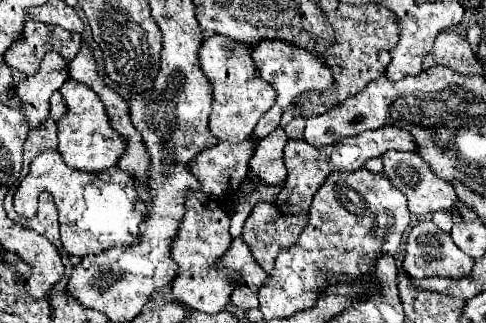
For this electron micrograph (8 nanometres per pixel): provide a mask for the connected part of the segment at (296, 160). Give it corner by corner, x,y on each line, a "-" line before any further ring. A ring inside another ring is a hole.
395,126
389,128
377,128
377,130
367,130
361,132
353,138
345,138
341,142
335,142
325,148
313,148
305,140
287,140
285,150
283,150
283,160
287,166
287,184
281,190
281,194
275,198
275,206
279,208
281,214
307,214
313,194
317,192
317,186
325,182
325,178
333,170
359,170
369,158
381,156
387,150
411,150
415,152
415,142
407,130
399,130

